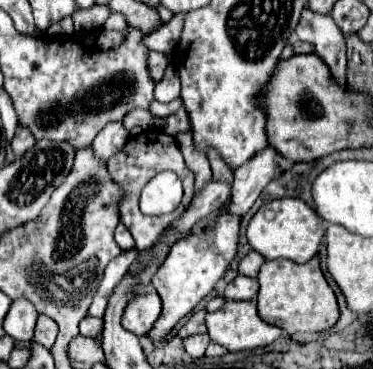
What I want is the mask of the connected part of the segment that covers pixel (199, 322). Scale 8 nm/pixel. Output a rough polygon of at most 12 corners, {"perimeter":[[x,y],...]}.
{"perimeter":[[195,312],[179,330],[179,338],[207,332],[205,314]]}

